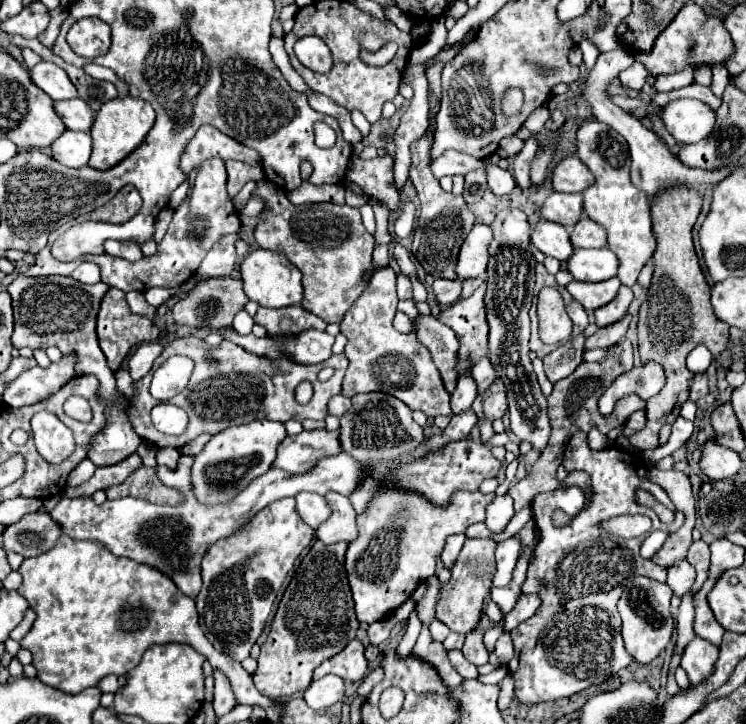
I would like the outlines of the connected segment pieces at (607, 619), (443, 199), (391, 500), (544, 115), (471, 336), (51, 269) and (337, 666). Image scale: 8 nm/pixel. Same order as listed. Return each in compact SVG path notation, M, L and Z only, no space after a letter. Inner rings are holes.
M579 431L567 444L563 462L557 470L557 480L565 480L565 474L573 470L583 470L591 476L595 494L591 506L577 514L569 526L555 530L549 520L553 492L537 494L531 504L533 520L539 528L539 544L535 550L535 562L527 570L523 592L541 590L539 596L543 602L535 616L509 632L513 646L517 646L519 652L519 666L511 674L515 680L515 698L523 704L569 698L593 684L605 682L609 676L617 674L633 662L633 656L627 654L621 640L621 618L617 612L617 600L623 590L621 584L627 580L627 576L639 574L653 574L653 578L665 582L667 570L639 556L639 546L645 536L625 540L605 532L601 524L623 514L645 514L653 518L653 530L669 528L669 532L677 532L685 520L683 514L677 512L671 504L665 490L647 478L647 466L637 454L619 448L593 452L587 443L587 434ZM637 488L649 490L661 504L675 510L675 522L665 526L653 510L637 506Z
M427 130L417 142L411 144L411 172L409 178L413 182L413 186L417 188L417 196L419 196L419 204L421 204L421 216L419 222L413 230L415 238L413 238L413 248L411 252L415 254L417 262L423 266L423 270L435 278L449 278L455 280L455 264L453 264L453 256L457 262L457 254L459 248L463 244L463 240L467 238L467 234L471 232L473 224L475 224L475 214L469 210L469 206L465 204L465 200L461 196L453 196L451 192L447 194L441 186L439 180L431 174L429 170L429 148L433 144L433 132L435 130Z
M383 490L383 496L379 494L371 502L371 510L357 516L359 536L349 544L345 554L345 570L359 622L373 624L397 610L421 580L435 574L437 554L443 552L447 536L463 534L467 526L483 522L485 506L493 498L495 494L481 494L479 490L463 492L455 494L447 510L439 510L431 502L419 502L419 498L407 498L407 494Z
M539 106L537 110L533 110L531 114L529 114L529 118L525 120L525 128L527 130L531 130L533 134L537 134L537 132L541 132L541 128L543 128L543 124L547 122L547 118L549 118L549 112L547 112L547 108L545 106Z
M481 284L467 300L457 300L439 314L439 320L453 328L461 348L457 354L459 376L467 374L481 358L487 356L487 320L483 310L485 284Z
M51 232L48 238L49 244L37 254L35 258L35 264L31 268L27 268L25 272L19 272L19 276L25 276L25 278L33 278L33 276L53 276L53 274L59 274L59 276L69 276L75 266L79 264L79 260L75 262L57 262L53 256L51 256L51 245L57 239L59 234L57 232Z
M353 640L347 650L339 652L335 658L323 662L313 673L313 681L323 677L324 674L337 674L345 678L345 682L363 680L367 674L367 660L363 656L365 646L359 640Z

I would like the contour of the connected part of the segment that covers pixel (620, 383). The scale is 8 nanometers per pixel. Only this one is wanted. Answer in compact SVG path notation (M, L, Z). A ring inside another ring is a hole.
M645 364L639 368L633 368L627 374L621 374L621 378L617 378L613 382L613 386L609 386L605 390L605 394L601 396L598 402L598 409L600 413L608 417L613 410L617 400L629 396L629 394L637 394L641 400L649 400L653 396L659 394L659 390L663 390L667 382L665 370L659 364Z

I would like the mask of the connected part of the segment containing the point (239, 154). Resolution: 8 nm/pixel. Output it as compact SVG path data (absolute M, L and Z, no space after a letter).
M203 124L197 134L191 138L191 142L185 146L183 154L181 154L181 162L179 168L183 174L189 174L199 162L207 160L207 158L233 158L233 160L241 160L245 164L259 164L259 154L243 144L239 144L237 140L225 136L223 132L219 132L217 128Z

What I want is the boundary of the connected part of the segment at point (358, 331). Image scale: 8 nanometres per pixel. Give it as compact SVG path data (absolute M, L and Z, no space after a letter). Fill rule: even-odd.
M391 268L379 270L371 278L371 284L359 302L355 302L355 306L341 320L341 334L345 334L349 340L345 346L349 368L343 378L341 394L351 398L359 392L385 392L405 402L411 410L421 410L427 416L450 416L453 414L450 394L443 388L439 370L431 360L431 352L421 342L417 342L416 334L402 334L393 328L397 300L395 272Z

